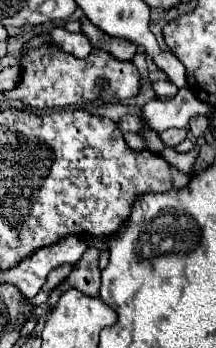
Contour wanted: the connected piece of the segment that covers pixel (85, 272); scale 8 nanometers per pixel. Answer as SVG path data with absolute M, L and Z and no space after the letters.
M89 247L85 251L85 255L81 257L81 261L73 267L73 271L69 273L69 277L59 285L55 287L51 293L49 293L49 299L47 299L47 305L55 307L55 303L59 301L59 297L63 295L65 289L79 289L83 291L85 295L91 295L91 297L97 297L99 295L99 287L101 287L101 271L99 271L99 249L95 247Z

